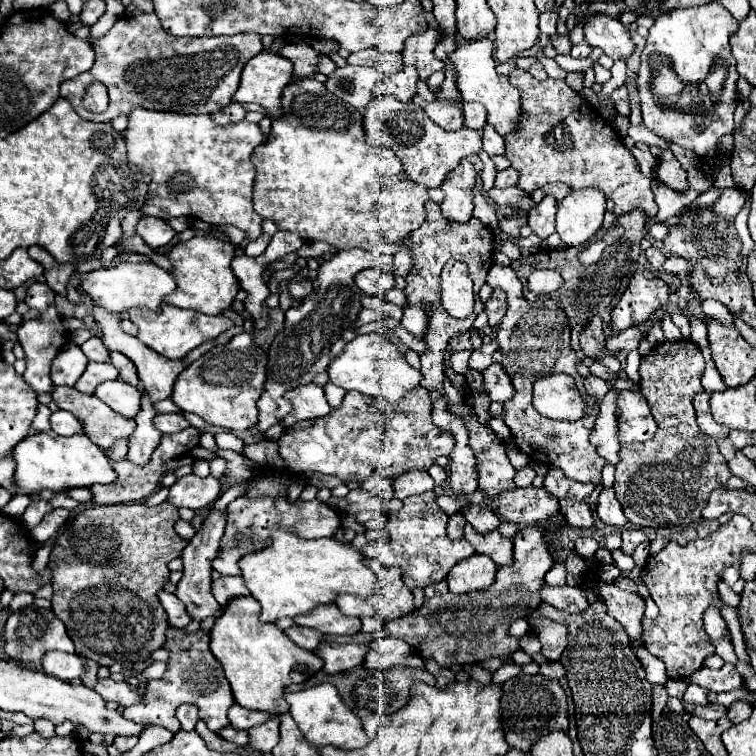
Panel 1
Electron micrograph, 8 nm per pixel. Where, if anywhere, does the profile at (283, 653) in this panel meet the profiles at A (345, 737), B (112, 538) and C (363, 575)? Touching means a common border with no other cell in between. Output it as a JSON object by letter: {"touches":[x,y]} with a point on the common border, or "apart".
{"A":{"touches":[286,701]},"B":"apart","C":{"touches":[260,610]}}

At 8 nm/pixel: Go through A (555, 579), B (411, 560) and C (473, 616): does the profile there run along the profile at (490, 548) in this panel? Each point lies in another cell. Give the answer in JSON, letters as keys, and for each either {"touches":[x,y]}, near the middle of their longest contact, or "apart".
{"A":"apart","B":{"touches":[470,544]},"C":{"touches":[512,555]}}

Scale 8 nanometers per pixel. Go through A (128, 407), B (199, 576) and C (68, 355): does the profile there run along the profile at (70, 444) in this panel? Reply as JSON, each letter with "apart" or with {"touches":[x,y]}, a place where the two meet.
{"A":"apart","B":"apart","C":"apart"}

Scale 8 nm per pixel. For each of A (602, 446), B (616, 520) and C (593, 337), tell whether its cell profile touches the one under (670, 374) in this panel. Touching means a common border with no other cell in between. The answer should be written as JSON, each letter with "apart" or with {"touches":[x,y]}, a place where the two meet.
{"A":{"touches":[618,455]},"B":{"touches":[621,506]},"C":"apart"}

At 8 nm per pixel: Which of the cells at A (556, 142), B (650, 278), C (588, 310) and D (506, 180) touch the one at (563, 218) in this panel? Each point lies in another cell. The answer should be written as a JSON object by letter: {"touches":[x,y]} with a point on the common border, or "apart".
{"A":{"touches":[594,188]},"B":"apart","C":{"touches":[572,246]},"D":"apart"}

